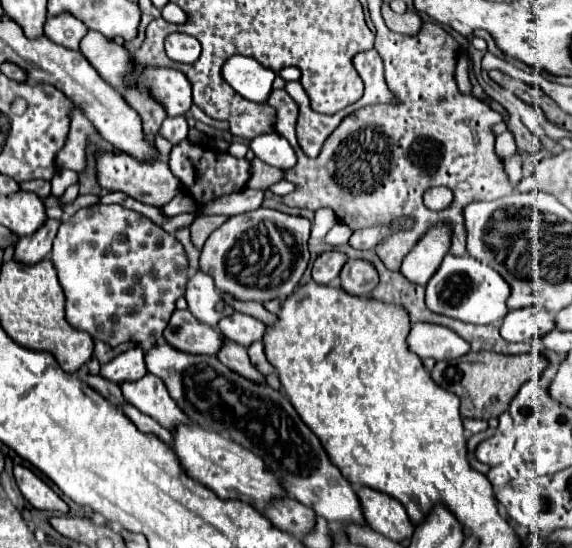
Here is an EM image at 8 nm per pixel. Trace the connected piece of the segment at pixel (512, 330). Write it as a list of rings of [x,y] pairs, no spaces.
[[[525,307],[509,311],[501,323],[501,337],[509,343],[531,343],[535,337],[555,327],[555,315],[543,307]]]

